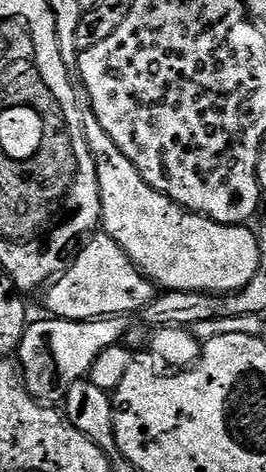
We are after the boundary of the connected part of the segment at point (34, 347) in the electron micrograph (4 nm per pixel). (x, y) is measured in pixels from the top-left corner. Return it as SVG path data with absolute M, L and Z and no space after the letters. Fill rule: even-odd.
M44 316L41 322L29 321L24 328L18 351L18 366L29 396L41 404L63 403L71 386L89 377L91 366L102 352L125 341L123 338L127 336L132 322L133 319L128 316L105 318L95 322L75 322L51 316Z

